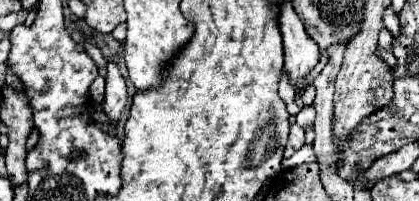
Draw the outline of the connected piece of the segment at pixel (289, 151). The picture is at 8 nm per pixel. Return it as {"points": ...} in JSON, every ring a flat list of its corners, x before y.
{"points":[[292,124,290,138,288,138,288,144,286,144,286,150,284,150,284,158,290,158,302,146,304,146,304,128,298,126,298,124]]}

